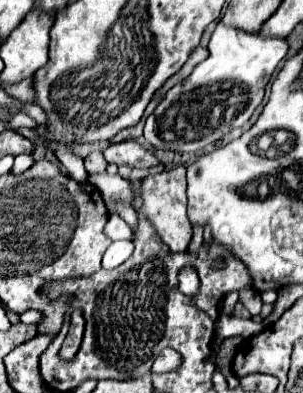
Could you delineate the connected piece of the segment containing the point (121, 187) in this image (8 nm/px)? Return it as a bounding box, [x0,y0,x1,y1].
[87,172,131,204]

